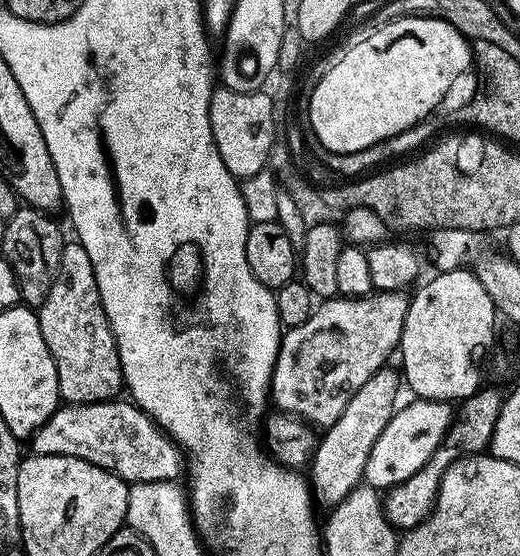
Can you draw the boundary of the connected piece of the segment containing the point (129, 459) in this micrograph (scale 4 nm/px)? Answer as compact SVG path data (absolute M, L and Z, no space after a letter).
M125 400L126 402L82 402L79 406L59 405L58 410L52 416L48 416L48 420L42 425L35 434L29 439L28 445L31 446L31 451L34 454L43 454L44 456L76 456L80 460L88 460L88 464L96 464L96 468L104 468L110 474L115 474L127 484L136 482L172 482L179 476L178 473L183 473L184 470L184 455L178 446L164 431L157 426L156 423L146 415L141 408L134 405L133 401Z

